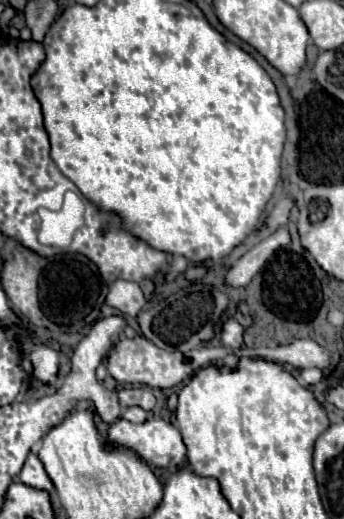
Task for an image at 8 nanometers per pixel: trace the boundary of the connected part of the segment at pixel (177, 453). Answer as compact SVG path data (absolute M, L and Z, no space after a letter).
M120 418L118 422L114 422L108 428L108 432L104 436L104 444L106 446L120 446L120 448L132 450L150 468L174 470L174 466L178 468L180 462L186 458L186 446L182 442L182 436L180 436L178 428L172 422L164 420L164 418L150 418L144 424L134 424L134 422L128 422L128 420Z

